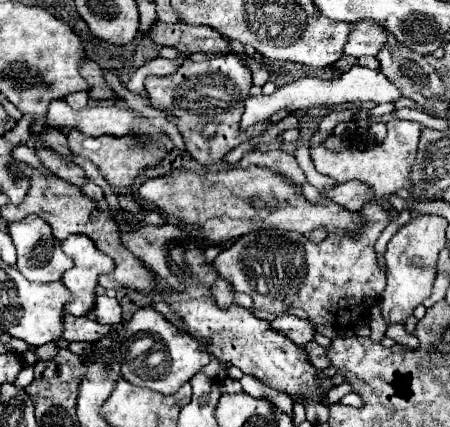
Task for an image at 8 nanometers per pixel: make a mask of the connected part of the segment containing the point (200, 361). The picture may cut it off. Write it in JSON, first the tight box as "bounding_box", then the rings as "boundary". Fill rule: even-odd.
{"bounding_box":[122,308,210,394],"boundary":[[[140,308],[126,330],[124,338],[124,358],[122,376],[134,386],[144,386],[162,394],[174,394],[178,388],[188,382],[196,372],[210,362],[210,354],[200,348],[200,344],[188,336],[180,334],[160,312],[154,308]]]}

